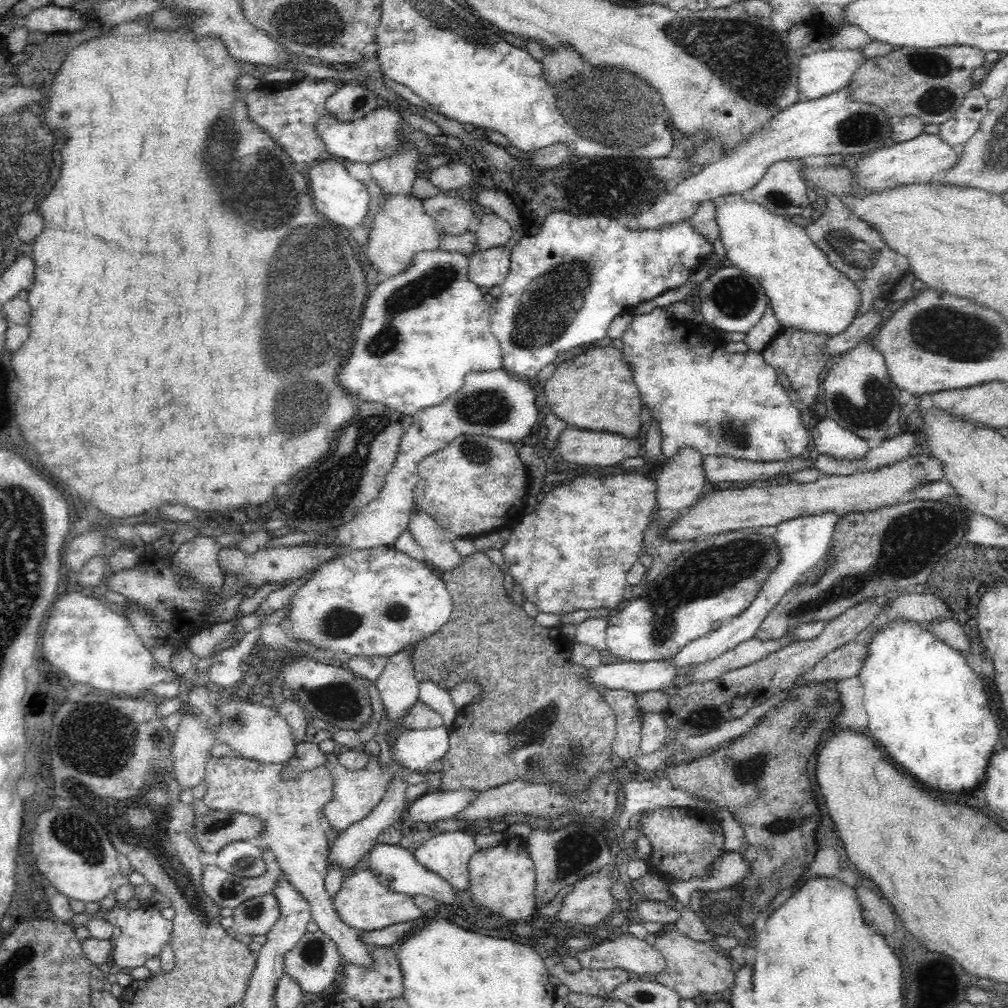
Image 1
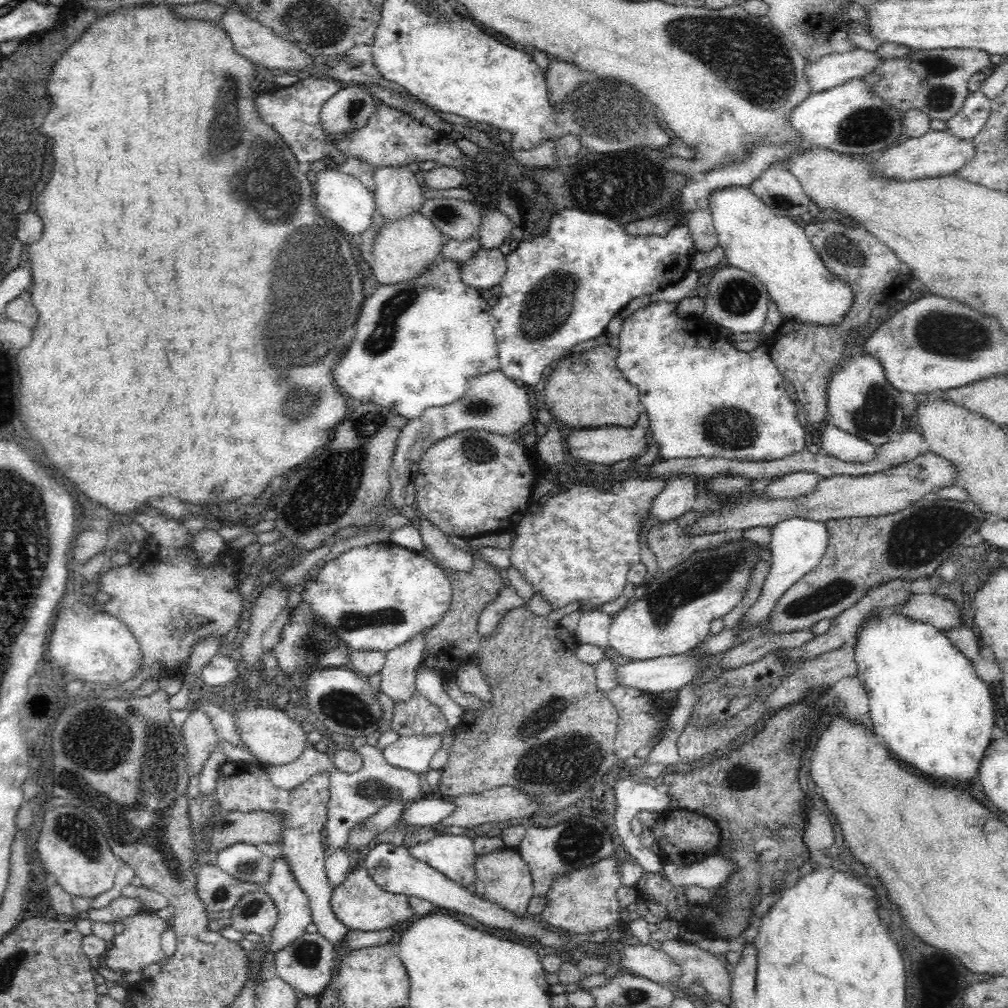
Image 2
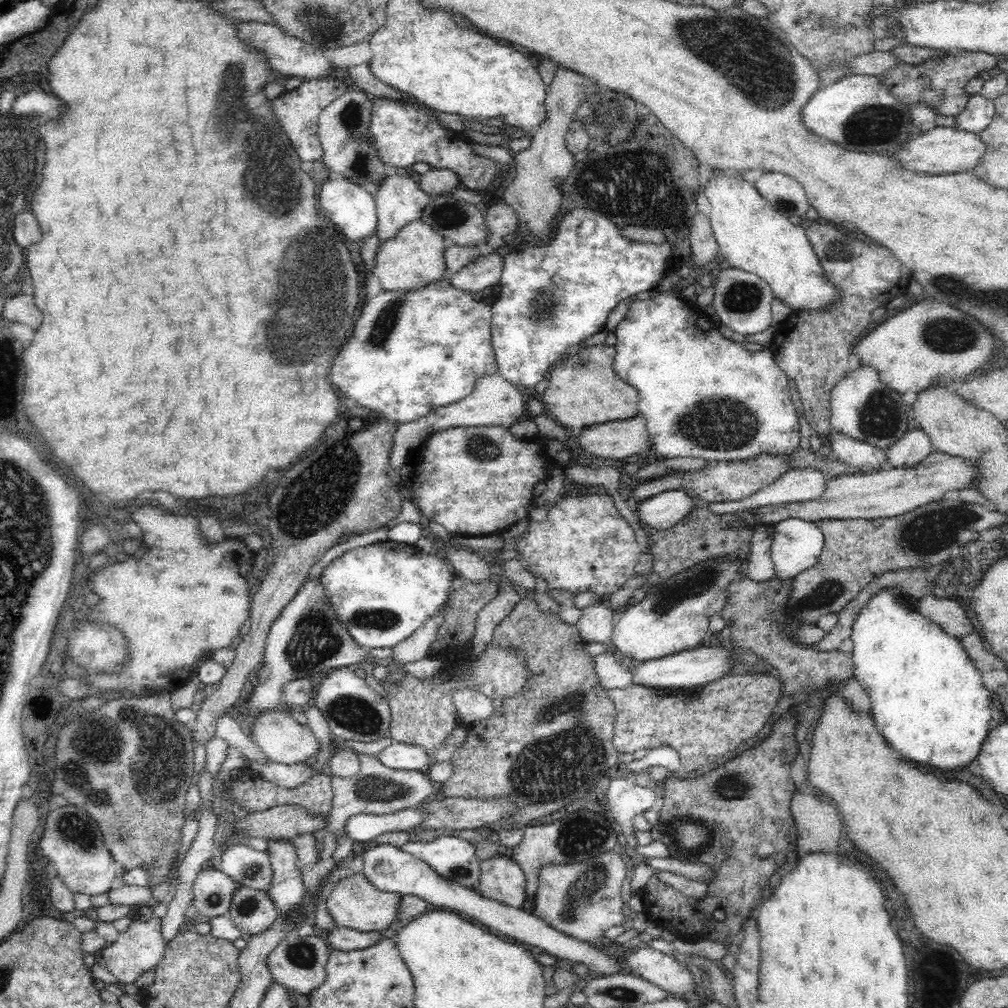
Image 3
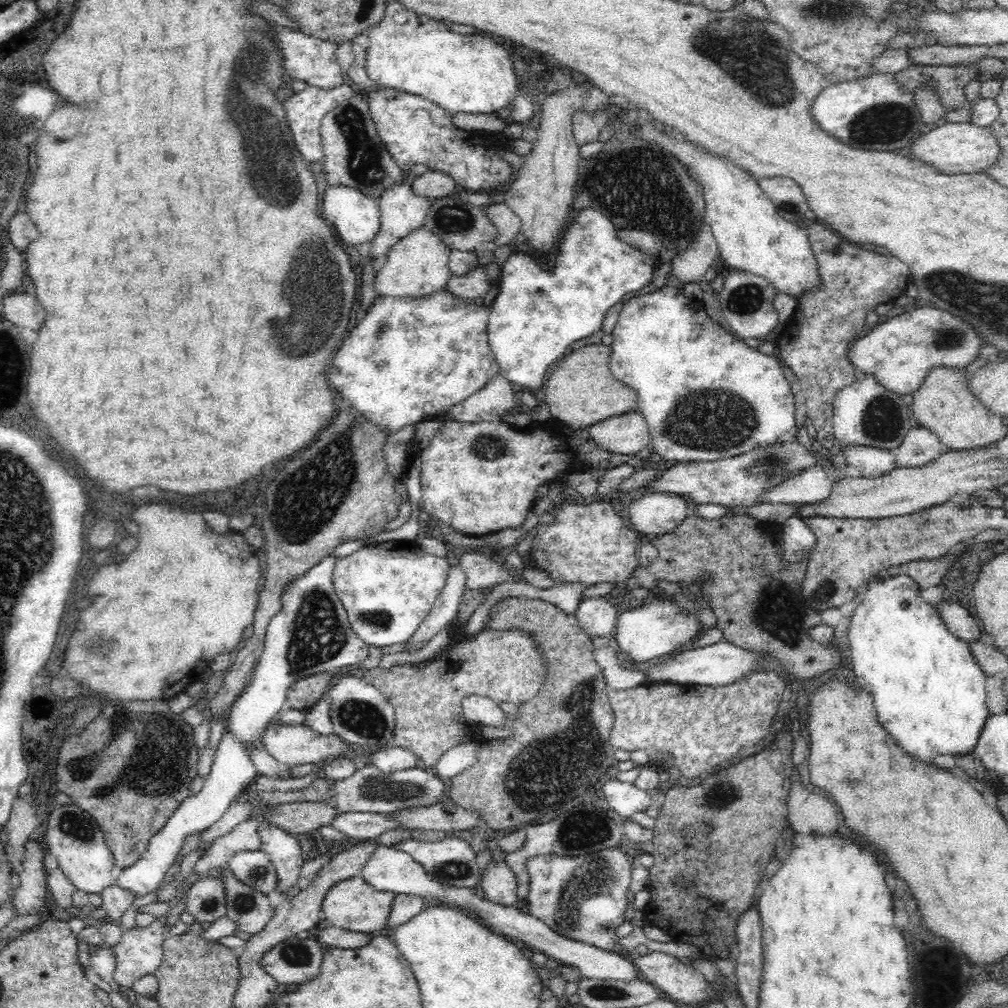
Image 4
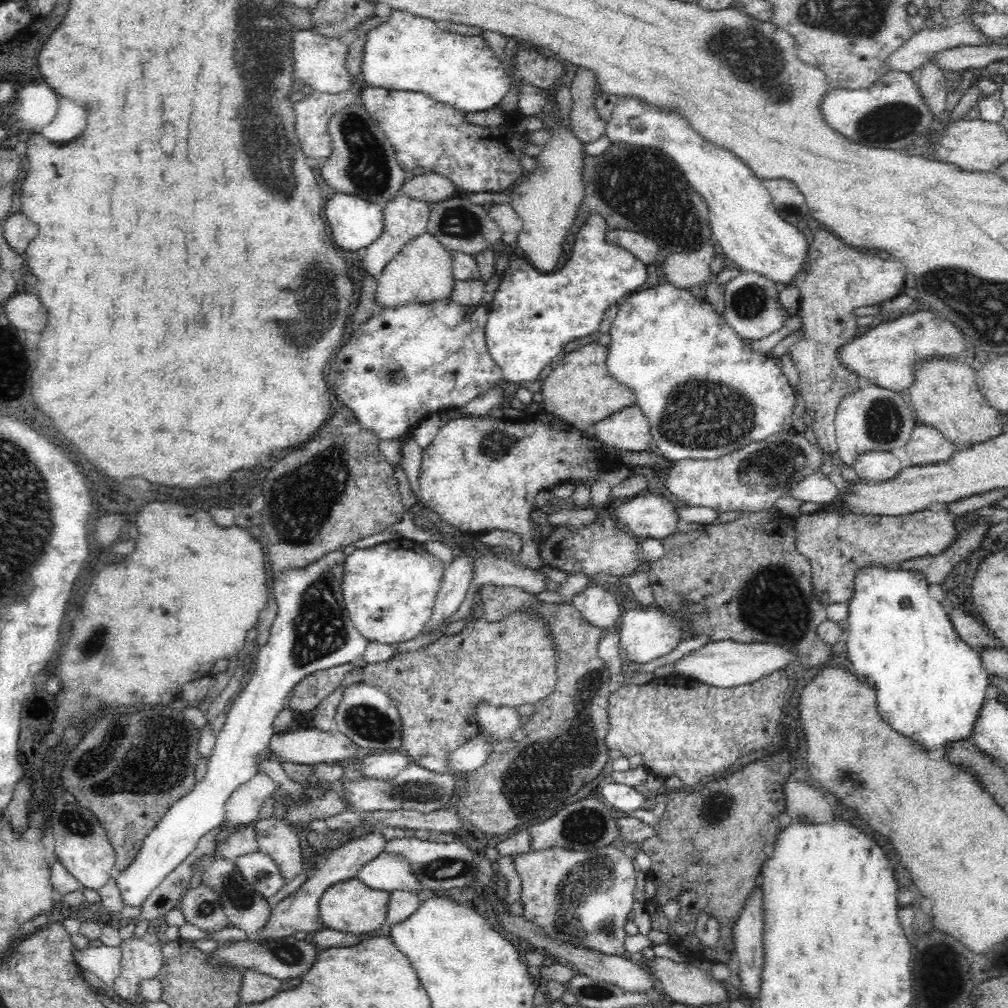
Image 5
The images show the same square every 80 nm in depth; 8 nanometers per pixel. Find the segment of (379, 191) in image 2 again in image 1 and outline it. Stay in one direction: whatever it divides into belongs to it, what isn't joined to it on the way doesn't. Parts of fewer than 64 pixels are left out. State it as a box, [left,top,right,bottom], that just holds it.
[370,150,419,196]

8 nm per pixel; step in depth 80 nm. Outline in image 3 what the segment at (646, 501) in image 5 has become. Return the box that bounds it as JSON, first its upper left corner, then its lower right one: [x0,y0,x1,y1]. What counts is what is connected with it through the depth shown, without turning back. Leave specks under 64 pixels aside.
[634,490,693,532]

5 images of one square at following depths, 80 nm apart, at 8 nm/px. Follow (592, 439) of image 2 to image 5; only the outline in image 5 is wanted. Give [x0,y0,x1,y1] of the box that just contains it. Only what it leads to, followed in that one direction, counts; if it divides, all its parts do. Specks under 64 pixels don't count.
[591,404,653,452]

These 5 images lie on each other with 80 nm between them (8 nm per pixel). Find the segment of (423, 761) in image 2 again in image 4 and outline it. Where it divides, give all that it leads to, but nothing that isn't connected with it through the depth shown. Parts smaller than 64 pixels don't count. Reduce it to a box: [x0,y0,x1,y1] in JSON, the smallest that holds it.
[369,745,420,775]

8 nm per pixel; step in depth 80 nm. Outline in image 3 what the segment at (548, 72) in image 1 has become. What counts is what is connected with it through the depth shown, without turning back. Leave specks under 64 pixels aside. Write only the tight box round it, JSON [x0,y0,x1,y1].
[503,67,594,238]

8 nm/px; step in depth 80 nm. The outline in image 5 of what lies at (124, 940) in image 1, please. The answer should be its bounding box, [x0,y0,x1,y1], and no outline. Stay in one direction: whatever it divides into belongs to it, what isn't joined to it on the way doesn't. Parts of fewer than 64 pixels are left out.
[109,930,163,1002]

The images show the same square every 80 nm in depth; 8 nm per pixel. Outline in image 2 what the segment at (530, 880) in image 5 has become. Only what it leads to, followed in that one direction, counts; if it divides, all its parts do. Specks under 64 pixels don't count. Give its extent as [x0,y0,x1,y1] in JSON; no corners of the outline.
[539,852,627,934]

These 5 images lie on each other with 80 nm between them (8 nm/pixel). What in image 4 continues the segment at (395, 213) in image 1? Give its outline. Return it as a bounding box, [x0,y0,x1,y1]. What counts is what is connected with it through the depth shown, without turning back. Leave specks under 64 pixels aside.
[375,227,450,298]

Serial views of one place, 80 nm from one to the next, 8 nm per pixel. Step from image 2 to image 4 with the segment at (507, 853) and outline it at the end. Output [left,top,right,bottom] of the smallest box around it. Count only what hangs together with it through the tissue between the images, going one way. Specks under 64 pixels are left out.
[482,862,516,906]

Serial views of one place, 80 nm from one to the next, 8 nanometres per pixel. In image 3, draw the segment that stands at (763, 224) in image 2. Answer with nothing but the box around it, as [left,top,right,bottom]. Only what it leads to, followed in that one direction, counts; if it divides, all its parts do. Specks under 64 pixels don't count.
[702,169,841,312]

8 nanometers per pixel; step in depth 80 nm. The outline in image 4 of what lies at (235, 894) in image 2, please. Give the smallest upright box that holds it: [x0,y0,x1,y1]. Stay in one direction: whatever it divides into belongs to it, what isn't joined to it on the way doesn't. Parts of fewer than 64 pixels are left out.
[184,876,226,922]

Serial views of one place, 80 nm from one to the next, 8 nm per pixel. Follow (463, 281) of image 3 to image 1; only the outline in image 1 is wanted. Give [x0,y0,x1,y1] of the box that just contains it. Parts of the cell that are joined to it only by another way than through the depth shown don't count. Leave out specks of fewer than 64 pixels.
[466,246,510,291]

